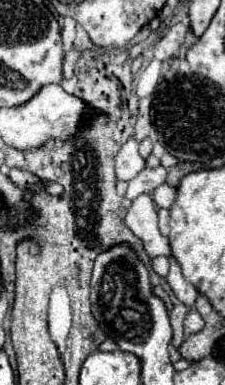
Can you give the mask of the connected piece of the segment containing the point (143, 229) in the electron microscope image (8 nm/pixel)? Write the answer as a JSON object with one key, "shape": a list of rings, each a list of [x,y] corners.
{"shape":[[[139,195],[133,201],[133,205],[125,217],[125,223],[143,241],[149,257],[159,257],[159,255],[171,257],[169,239],[163,237],[159,231],[157,205],[153,203],[151,195]]]}

